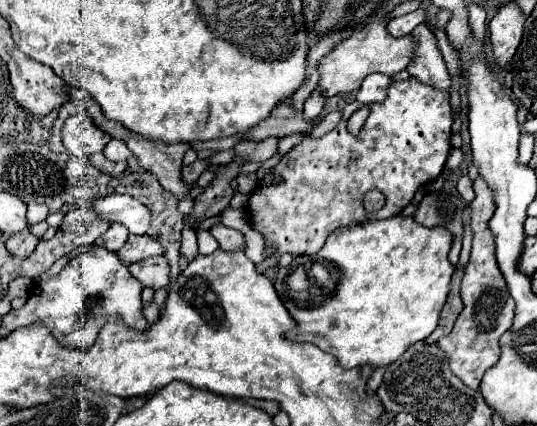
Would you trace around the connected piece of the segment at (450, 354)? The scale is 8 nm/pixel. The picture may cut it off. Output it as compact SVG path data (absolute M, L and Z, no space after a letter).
M482 175L474 179L474 193L476 199L470 205L470 217L472 217L472 231L474 231L474 241L472 241L472 253L470 261L464 271L462 279L462 301L464 309L458 315L454 329L450 335L442 337L436 345L446 353L450 371L462 379L462 383L470 389L478 389L482 375L498 361L500 349L498 349L498 339L504 335L506 329L512 327L512 317L514 317L514 299L510 297L510 291L506 287L504 275L498 269L496 263L496 239L488 227L488 221L492 219L496 211L496 201L494 201L494 191L488 187Z

